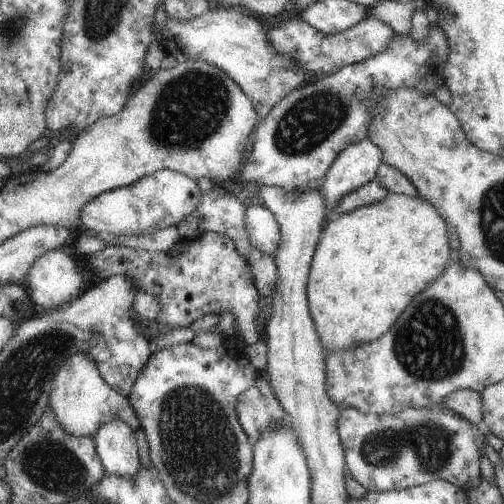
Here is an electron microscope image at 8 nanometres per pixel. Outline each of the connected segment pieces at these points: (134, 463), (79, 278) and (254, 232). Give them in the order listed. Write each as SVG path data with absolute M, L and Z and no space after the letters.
M120 419L103 424L93 436L106 474L133 479L141 470L135 430Z
M52 249L35 260L22 282L29 291L34 308L43 308L49 312L71 303L82 292L88 290L86 276L76 265L76 259L74 256L66 255L60 249Z
M259 200L246 206L244 224L251 246L273 258L281 241L278 221Z

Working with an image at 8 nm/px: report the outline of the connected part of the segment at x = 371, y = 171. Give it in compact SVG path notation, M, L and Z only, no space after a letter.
M368 137L341 150L320 186L328 214L340 199L375 178L382 157L381 150Z

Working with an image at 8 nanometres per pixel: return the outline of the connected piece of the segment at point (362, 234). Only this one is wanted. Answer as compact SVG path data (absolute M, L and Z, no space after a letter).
M389 192L383 199L329 218L321 232L307 280L307 301L326 351L376 340L396 322L414 294L448 266L449 224L422 197Z

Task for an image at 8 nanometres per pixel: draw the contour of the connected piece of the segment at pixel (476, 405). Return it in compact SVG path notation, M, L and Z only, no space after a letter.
M458 389L450 393L442 402L442 406L450 409L458 416L480 426L483 417L481 394L474 389Z

